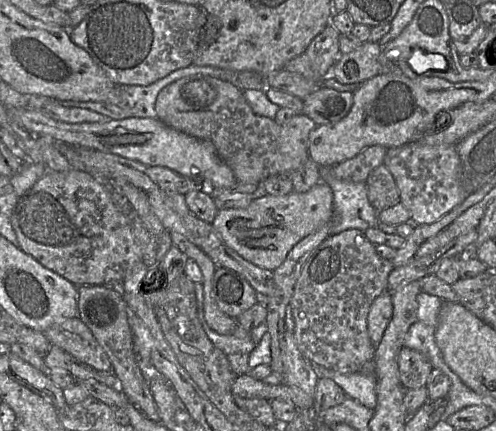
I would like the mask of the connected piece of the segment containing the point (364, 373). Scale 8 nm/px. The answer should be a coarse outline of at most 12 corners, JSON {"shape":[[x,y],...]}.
{"shape":[[374,360],[358,373],[311,362],[319,378],[331,378],[351,397],[376,408]]}

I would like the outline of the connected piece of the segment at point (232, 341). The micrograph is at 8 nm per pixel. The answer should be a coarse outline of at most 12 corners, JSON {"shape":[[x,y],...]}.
{"shape":[[195,283],[198,318],[214,346],[224,354],[249,354],[257,344],[237,325],[229,335],[213,331],[203,317],[203,286]]}

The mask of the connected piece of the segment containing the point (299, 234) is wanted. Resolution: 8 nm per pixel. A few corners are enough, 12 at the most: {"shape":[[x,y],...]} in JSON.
{"shape":[[333,190],[266,195],[219,210],[212,226],[274,271],[332,219]]}

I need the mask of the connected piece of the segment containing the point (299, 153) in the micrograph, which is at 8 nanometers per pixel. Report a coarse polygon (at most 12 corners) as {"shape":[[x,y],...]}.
{"shape":[[204,74],[156,99],[157,118],[210,141],[238,182],[289,175],[317,124],[253,112]]}

